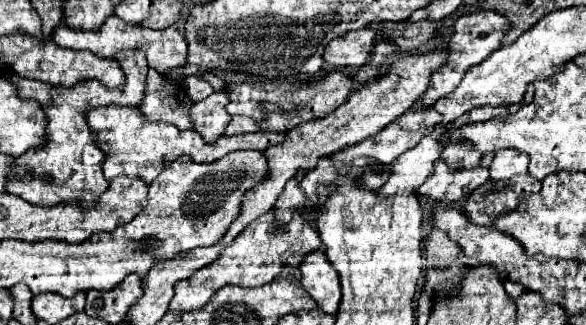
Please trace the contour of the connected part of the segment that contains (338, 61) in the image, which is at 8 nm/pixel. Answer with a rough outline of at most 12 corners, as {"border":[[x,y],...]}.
{"border":[[372,26],[334,38],[324,60],[330,66],[364,66],[376,30]]}

